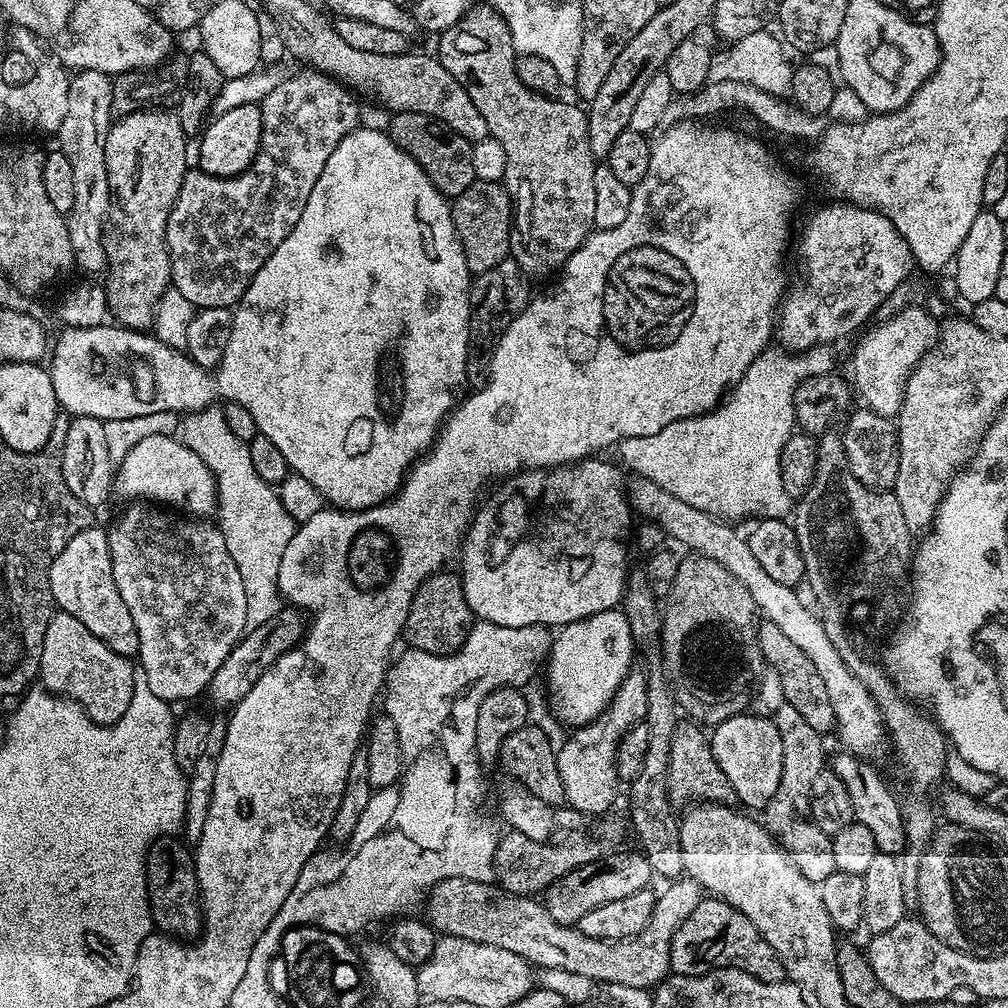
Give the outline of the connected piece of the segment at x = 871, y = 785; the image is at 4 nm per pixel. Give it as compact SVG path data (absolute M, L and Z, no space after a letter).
M840 750L836 757L831 757L830 767L838 778L842 778L842 786L846 786L846 794L850 794L850 806L854 806L855 823L866 826L870 834L874 834L877 849L891 856L903 853L906 848L906 826L901 801L896 801L892 788L880 777L879 772L867 759L852 755L847 750Z

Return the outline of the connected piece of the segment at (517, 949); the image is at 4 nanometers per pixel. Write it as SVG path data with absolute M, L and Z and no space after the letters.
M466 878L440 880L432 887L426 896L426 920L437 933L482 942L486 946L498 946L498 950L510 950L540 970L570 970L570 974L582 974L582 978L600 984L652 990L669 975L672 966L670 946L674 934L678 926L694 914L694 906L698 906L702 898L702 889L696 880L676 878L669 884L672 885L664 893L661 891L657 895L654 914L646 930L625 940L586 938L579 927L554 922L539 899L512 895L495 883L483 884Z

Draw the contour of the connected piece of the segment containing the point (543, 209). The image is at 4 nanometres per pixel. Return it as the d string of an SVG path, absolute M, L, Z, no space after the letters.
M487 3L479 4L469 8L454 26L439 33L438 59L446 70L450 70L450 74L454 74L462 90L470 94L470 102L474 102L478 114L485 119L488 135L502 142L502 150L506 150L506 174L502 183L514 205L511 259L518 262L525 277L556 274L563 269L570 254L574 254L574 250L578 250L578 246L582 246L584 239L591 236L596 228L594 170L598 160L591 154L590 138L587 137L588 113L579 103L567 104L561 98L544 96L525 86L516 73L518 53L506 22L495 8Z

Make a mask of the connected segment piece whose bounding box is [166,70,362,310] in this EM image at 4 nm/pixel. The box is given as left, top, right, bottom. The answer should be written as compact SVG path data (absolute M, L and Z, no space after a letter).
M319 70L304 71L308 72L300 72L297 76L285 75L282 83L274 86L274 90L270 90L270 94L266 94L266 98L260 101L260 113L262 114L260 145L254 162L245 172L237 176L211 176L199 170L190 170L182 178L182 188L178 190L178 198L170 210L170 218L166 222L166 246L170 254L171 287L176 288L178 294L183 294L192 303L193 309L232 308L239 302L242 294L250 286L254 274L258 274L258 270L262 270L266 258L270 258L270 254L274 254L274 250L278 250L278 246L282 246L282 238L286 238L290 234L290 230L294 230L294 226L298 226L298 218L302 218L302 210L306 210L306 201L310 198L310 190L314 190L314 182L318 182L318 174L322 174L322 170L326 170L326 162L329 160L330 154L334 154L334 150L338 150L338 142L342 142L342 138L346 138L346 134L361 127L360 104L351 96L353 93L343 83L337 82L331 75Z

